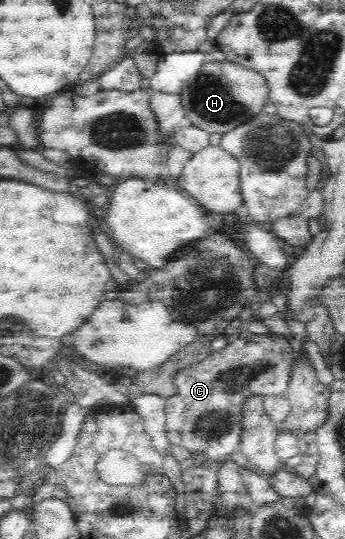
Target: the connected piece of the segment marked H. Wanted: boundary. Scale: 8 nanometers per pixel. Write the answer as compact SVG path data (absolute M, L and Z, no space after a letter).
M208 60L189 79L179 96L188 123L211 134L224 134L262 113L262 107L269 103L269 87L264 76L253 69L228 60Z

